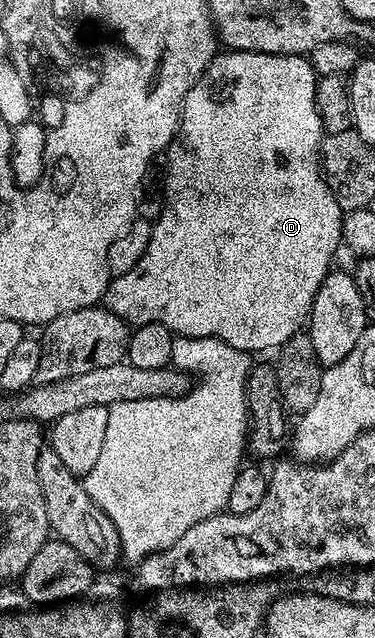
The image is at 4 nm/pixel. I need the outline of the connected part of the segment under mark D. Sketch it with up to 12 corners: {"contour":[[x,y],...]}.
{"contour":[[304,55],[184,97],[150,247],[103,308],[259,355],[344,217]]}

